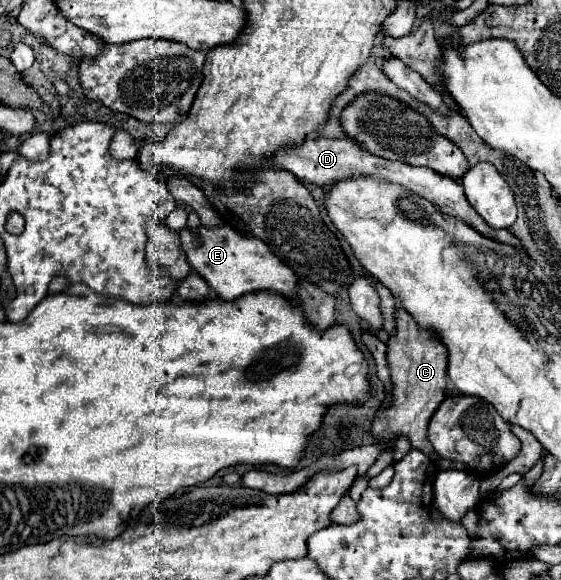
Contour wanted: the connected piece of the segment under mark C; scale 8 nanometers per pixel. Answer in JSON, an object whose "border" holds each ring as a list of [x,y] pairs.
{"border":[[[396,305],[396,329],[390,333],[386,345],[386,359],[394,381],[394,399],[388,411],[376,415],[372,433],[380,443],[388,443],[404,433],[410,437],[414,449],[422,449],[422,423],[428,423],[430,415],[444,401],[448,349],[444,349],[444,343],[436,341],[428,329],[420,329],[420,325],[416,325],[414,317],[402,309],[402,305]]]}

